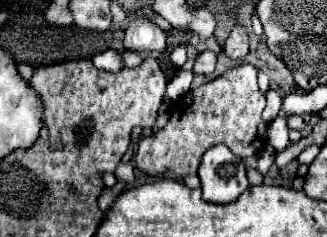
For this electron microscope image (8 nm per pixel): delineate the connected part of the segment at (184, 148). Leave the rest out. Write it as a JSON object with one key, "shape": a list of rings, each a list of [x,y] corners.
{"shape":[[[240,64],[226,70],[212,82],[190,90],[184,100],[172,108],[168,124],[152,136],[142,138],[134,156],[136,166],[150,176],[182,180],[188,174],[196,174],[202,154],[214,144],[224,142],[240,158],[250,158],[260,152],[260,148],[266,144],[264,134],[260,138],[266,94],[260,92],[256,74],[258,70],[252,64]]]}

